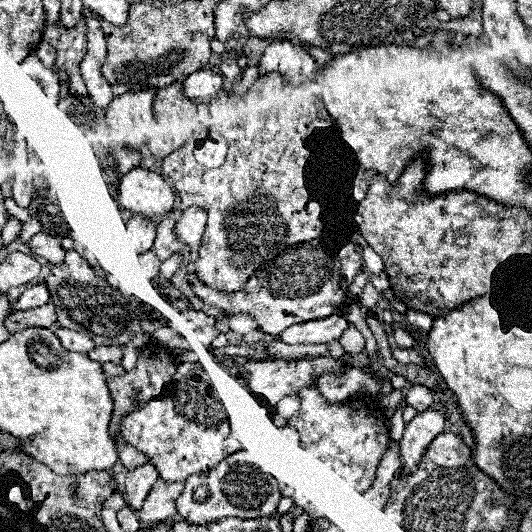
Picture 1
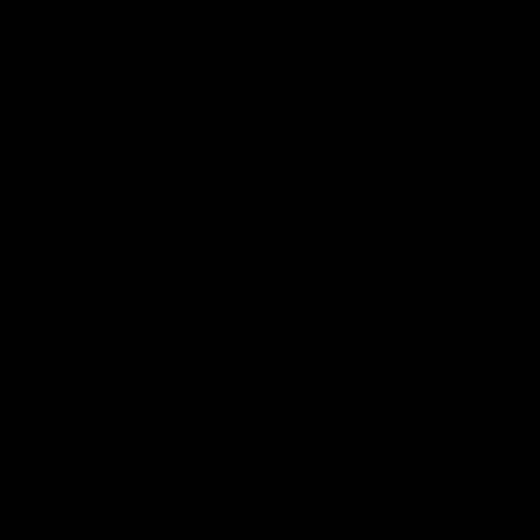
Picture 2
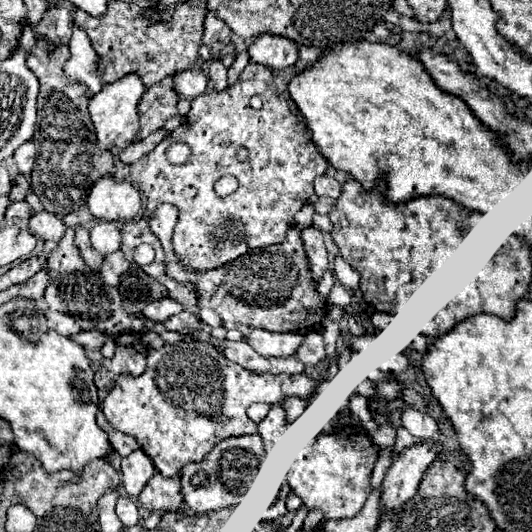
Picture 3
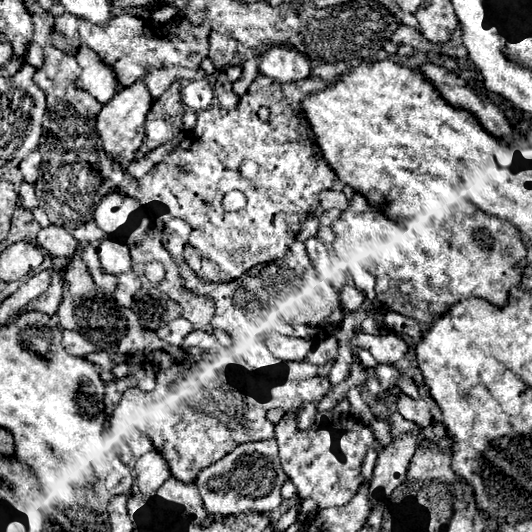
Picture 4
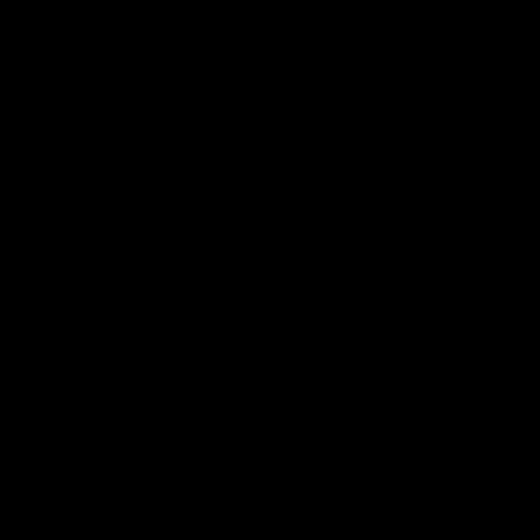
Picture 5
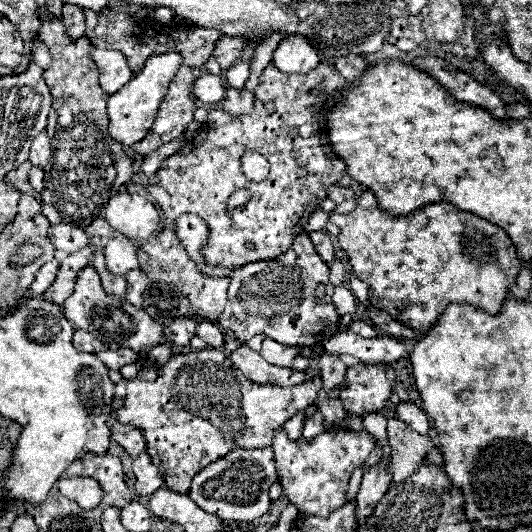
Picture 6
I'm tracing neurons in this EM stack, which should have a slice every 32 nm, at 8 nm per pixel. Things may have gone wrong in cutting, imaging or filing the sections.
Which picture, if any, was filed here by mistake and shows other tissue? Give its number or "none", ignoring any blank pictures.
none

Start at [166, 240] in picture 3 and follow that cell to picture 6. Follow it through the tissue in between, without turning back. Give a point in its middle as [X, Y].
[193, 230]

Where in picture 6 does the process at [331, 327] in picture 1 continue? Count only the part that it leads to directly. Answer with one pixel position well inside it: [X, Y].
[277, 354]

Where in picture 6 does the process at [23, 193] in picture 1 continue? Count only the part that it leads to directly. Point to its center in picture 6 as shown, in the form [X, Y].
[40, 154]

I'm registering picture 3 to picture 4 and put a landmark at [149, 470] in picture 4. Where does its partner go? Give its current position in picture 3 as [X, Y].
[136, 468]

